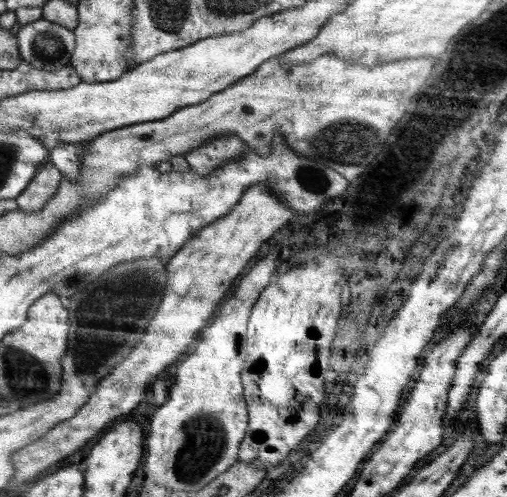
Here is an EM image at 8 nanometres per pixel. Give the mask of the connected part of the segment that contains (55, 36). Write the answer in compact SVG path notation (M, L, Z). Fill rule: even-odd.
M43 18L19 27L16 37L24 62L42 71L59 71L69 65L76 45L71 30Z

